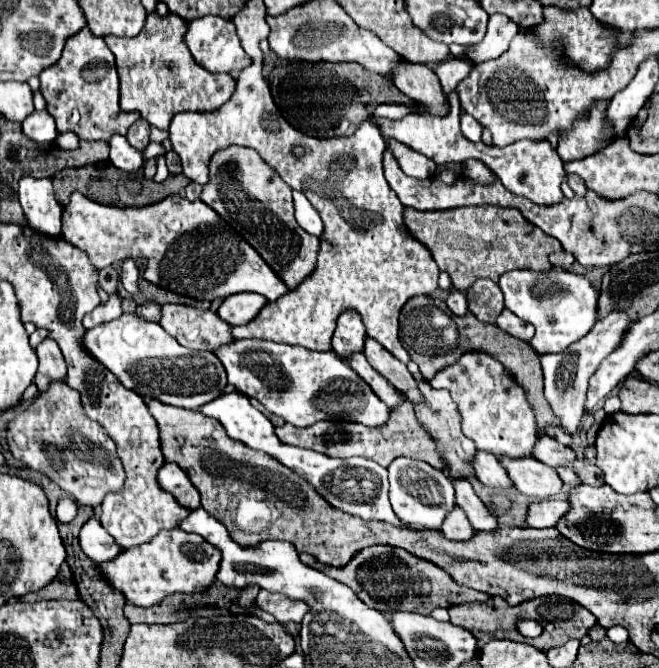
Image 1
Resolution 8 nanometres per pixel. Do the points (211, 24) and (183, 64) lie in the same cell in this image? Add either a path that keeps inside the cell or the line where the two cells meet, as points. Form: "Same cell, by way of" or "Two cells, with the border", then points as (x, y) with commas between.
Two cells, with the border (186, 22), (183, 44), (185, 44), (187, 50), (190, 50), (191, 56), (194, 57), (196, 63), (210, 71), (210, 73), (230, 74)

